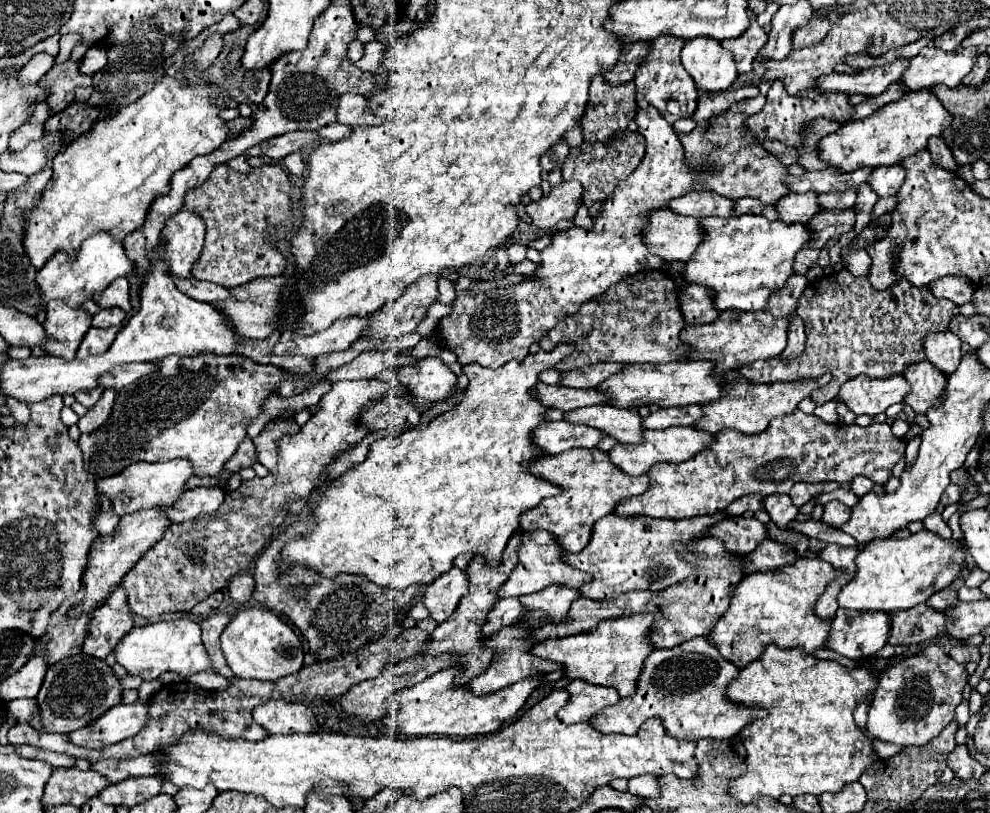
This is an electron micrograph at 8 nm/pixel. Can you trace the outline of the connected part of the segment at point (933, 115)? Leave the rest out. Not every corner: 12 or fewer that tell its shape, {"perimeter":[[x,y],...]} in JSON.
{"perimeter":[[927,89],[909,91],[817,143],[839,173],[897,165],[949,127]]}

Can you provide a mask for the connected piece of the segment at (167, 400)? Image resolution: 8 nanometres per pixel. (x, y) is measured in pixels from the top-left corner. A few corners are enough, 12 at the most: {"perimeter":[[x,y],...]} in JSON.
{"perimeter":[[167,355],[81,435],[83,467],[217,477],[289,373]]}

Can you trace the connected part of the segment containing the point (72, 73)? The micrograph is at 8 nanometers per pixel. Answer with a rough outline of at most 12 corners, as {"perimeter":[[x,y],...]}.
{"perimeter":[[81,61],[53,65],[41,79],[51,89],[53,115],[75,101],[75,89],[89,87]]}

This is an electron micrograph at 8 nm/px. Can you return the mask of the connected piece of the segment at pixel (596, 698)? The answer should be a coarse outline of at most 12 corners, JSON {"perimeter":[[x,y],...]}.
{"perimeter":[[579,679],[565,685],[569,701],[557,711],[563,723],[589,721],[619,701],[607,687]]}

